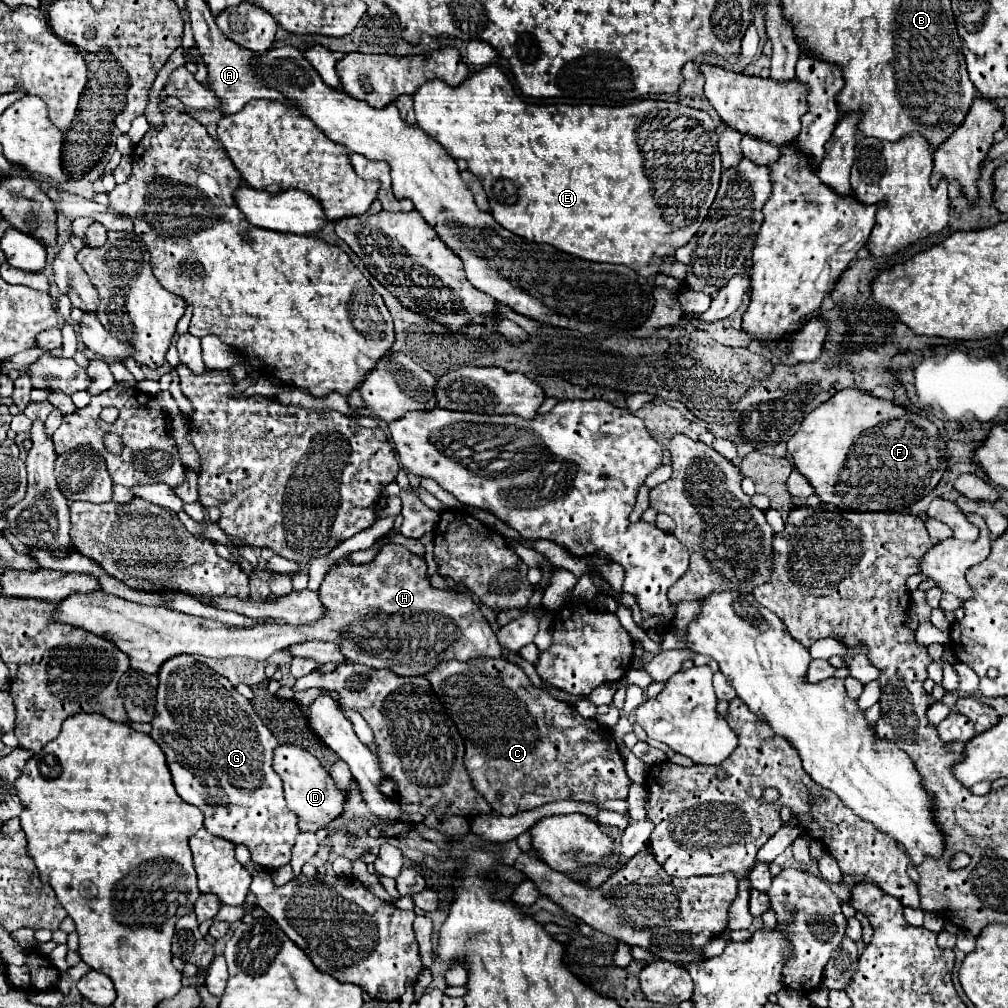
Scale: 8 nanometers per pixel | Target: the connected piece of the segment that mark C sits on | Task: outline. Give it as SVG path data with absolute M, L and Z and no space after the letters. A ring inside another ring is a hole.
M474 658L470 662L448 660L426 676L452 716L464 746L464 766L474 788L488 800L494 812L512 816L514 812L532 810L558 800L578 800L600 804L614 798L626 798L630 778L624 770L624 760L614 740L598 720L582 718L574 706L564 704L542 688L536 688L518 664L504 658Z

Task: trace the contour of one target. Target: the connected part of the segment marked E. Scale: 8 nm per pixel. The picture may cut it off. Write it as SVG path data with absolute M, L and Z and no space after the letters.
M486 66L480 72L470 74L458 88L450 88L442 80L430 80L418 88L414 94L414 110L416 110L416 124L432 136L438 144L444 146L448 156L452 158L464 158L468 162L468 170L480 180L480 184L486 190L486 196L490 198L490 208L494 220L508 228L514 234L520 234L526 240L532 242L546 242L562 252L574 254L578 258L590 260L590 262L610 262L610 264L626 264L628 268L634 268L640 276L656 276L658 272L674 276L678 280L684 280L686 266L680 262L674 262L672 258L664 262L664 256L674 256L676 248L690 242L690 238L698 232L700 224L704 222L708 208L714 202L718 182L720 182L720 152L718 152L718 134L712 118L702 112L688 106L662 102L652 98L634 100L626 106L570 106L570 104L558 104L558 106L542 106L542 104L526 104L524 100L518 100L518 94L514 92L512 84L504 76L504 72L496 66Z

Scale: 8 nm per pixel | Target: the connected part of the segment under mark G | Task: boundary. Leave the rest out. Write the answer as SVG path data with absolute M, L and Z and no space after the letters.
M172 656L166 664L162 664L158 676L160 688L156 694L156 722L152 722L150 736L166 754L180 798L202 810L204 828L210 834L234 844L244 844L252 854L252 862L272 870L290 864L292 846L298 836L298 820L286 808L282 780L272 770L272 750L278 746L278 740L256 716L252 704L236 692L228 678L198 662L196 656Z

